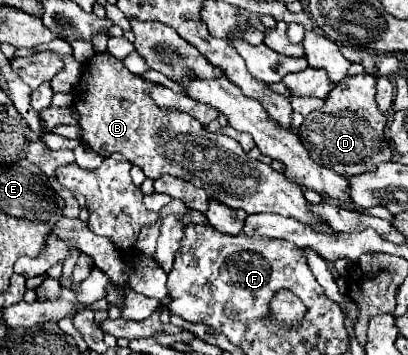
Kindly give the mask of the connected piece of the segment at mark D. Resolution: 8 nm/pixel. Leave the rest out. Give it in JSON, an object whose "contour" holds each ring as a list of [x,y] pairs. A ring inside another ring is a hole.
{"contour":[[[346,76],[342,82],[334,84],[324,106],[304,118],[302,126],[298,128],[298,136],[302,144],[306,144],[306,150],[316,164],[326,164],[342,176],[360,176],[362,172],[374,172],[378,164],[392,160],[390,144],[384,138],[386,116],[378,110],[374,94],[374,76]]]}

